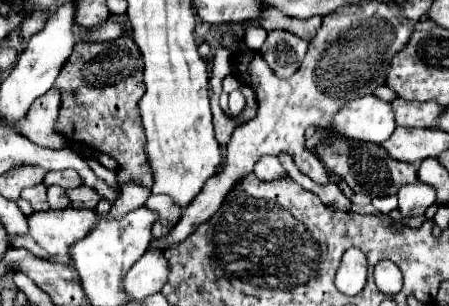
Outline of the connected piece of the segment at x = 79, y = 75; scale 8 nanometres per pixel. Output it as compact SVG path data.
M118 37L104 43L76 43L56 79L56 87L62 91L56 129L72 145L80 143L92 151L112 155L122 163L122 179L134 177L134 181L142 181L142 185L150 189L150 165L146 163L142 119L138 113L138 101L144 93L142 69L142 53L132 37Z

